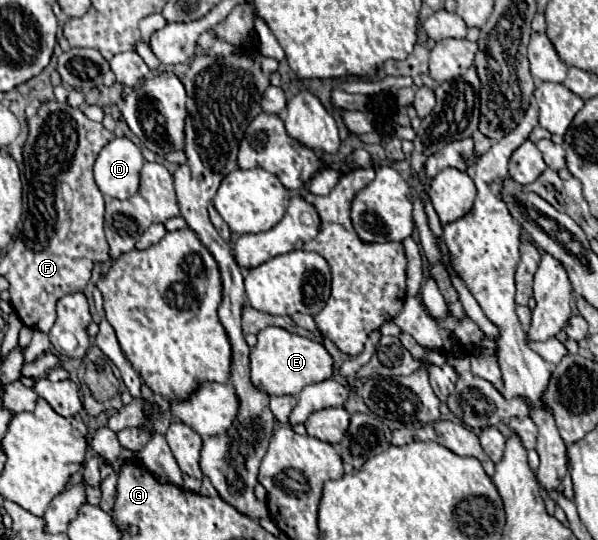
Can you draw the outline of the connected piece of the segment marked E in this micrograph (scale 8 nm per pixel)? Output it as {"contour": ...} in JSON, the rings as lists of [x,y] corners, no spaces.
{"contour":[[[266,327],[258,333],[258,343],[250,349],[250,379],[252,385],[270,397],[274,395],[298,395],[306,385],[330,379],[332,357],[322,343],[294,335],[280,327]]]}

